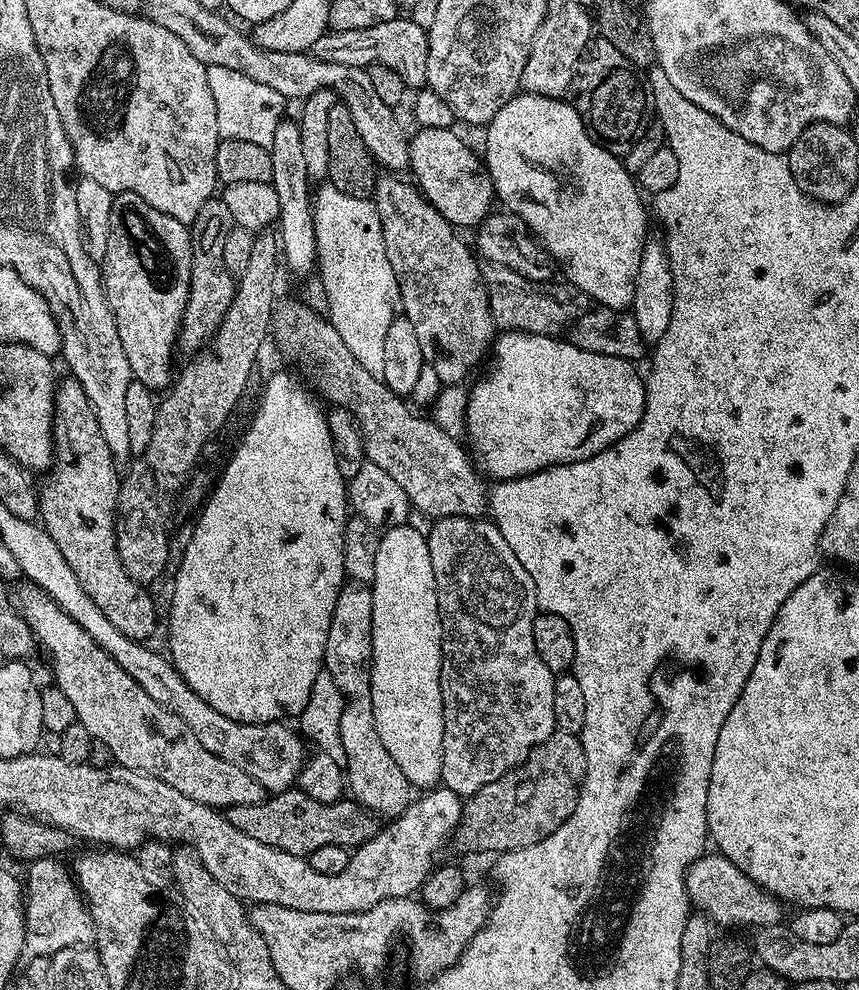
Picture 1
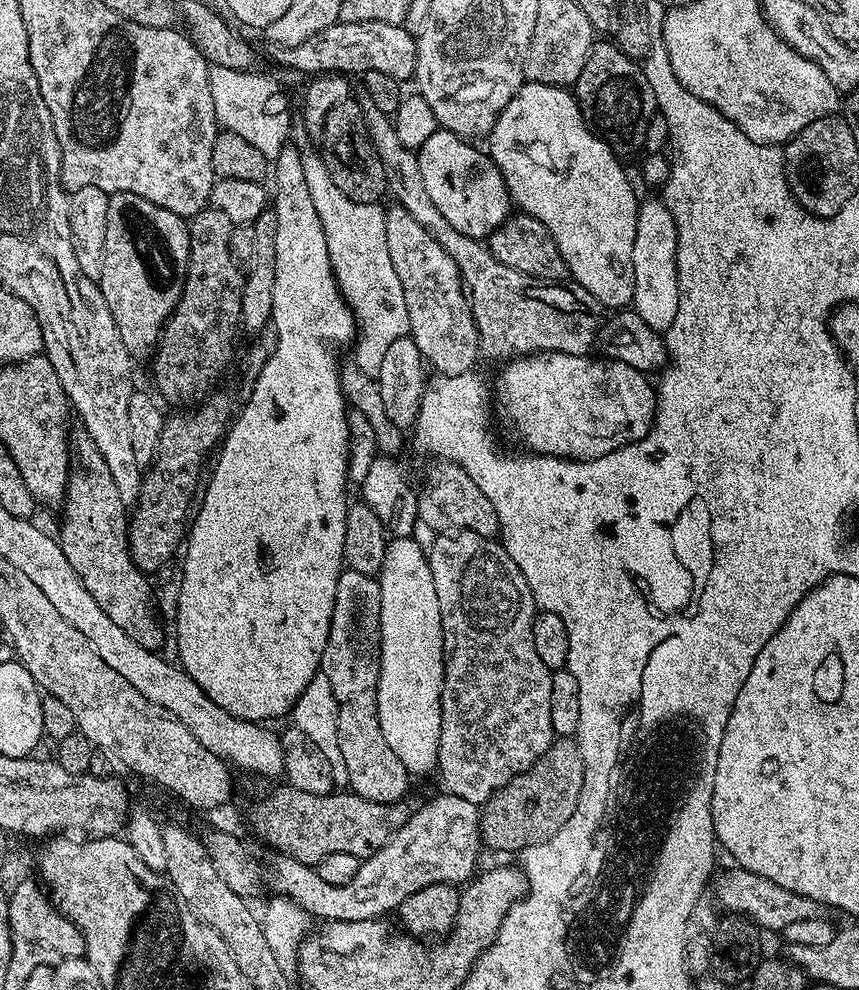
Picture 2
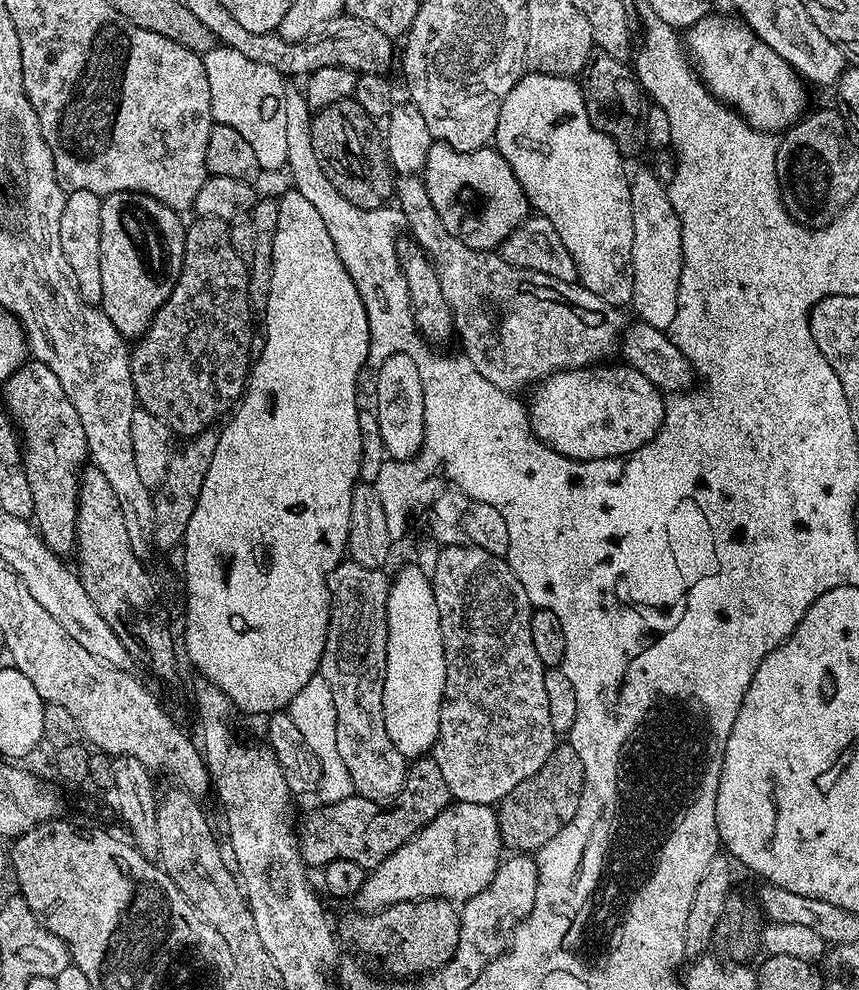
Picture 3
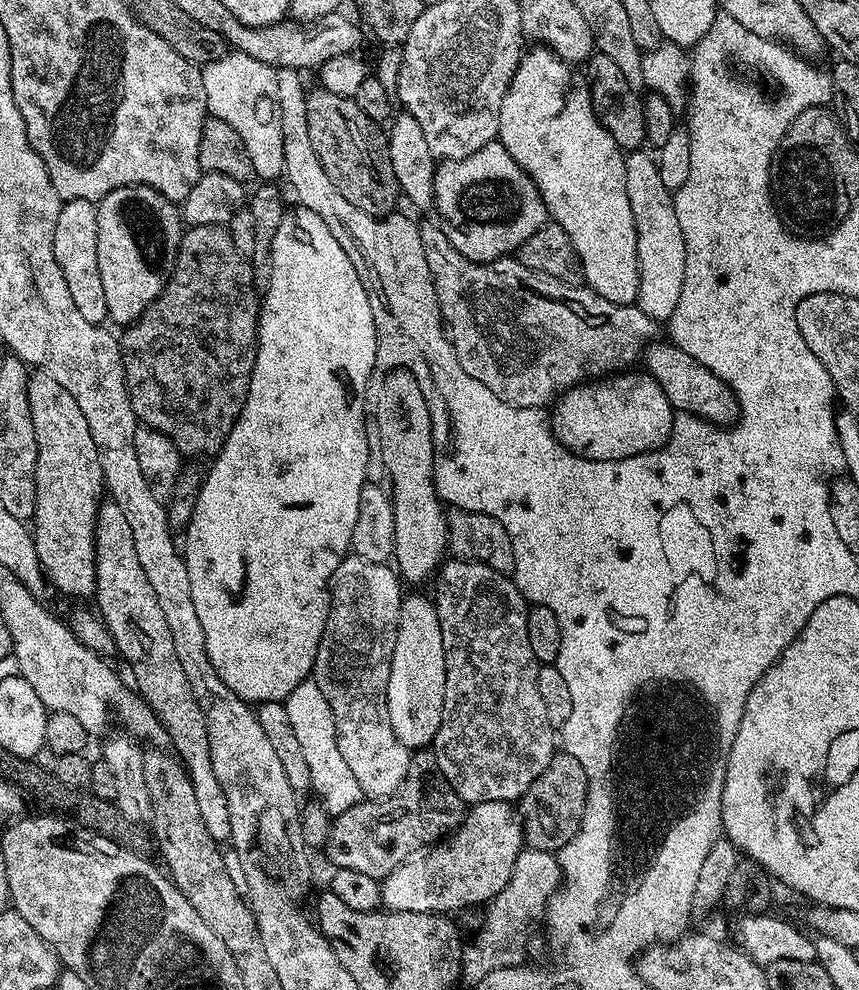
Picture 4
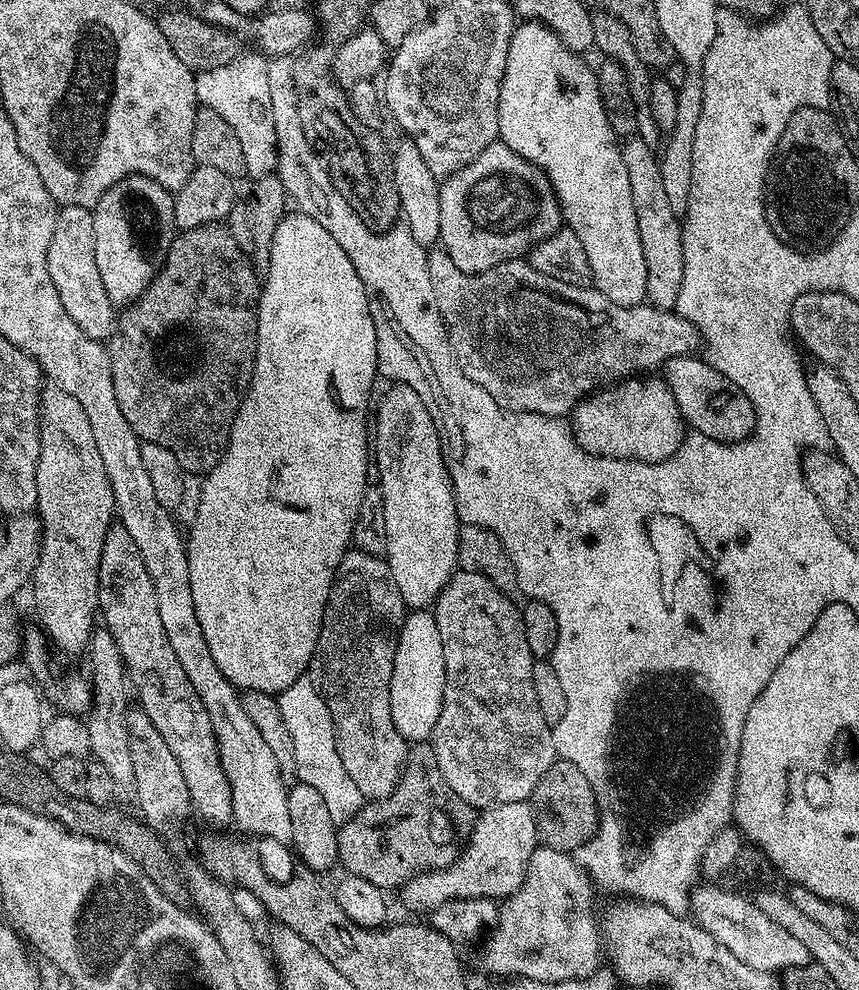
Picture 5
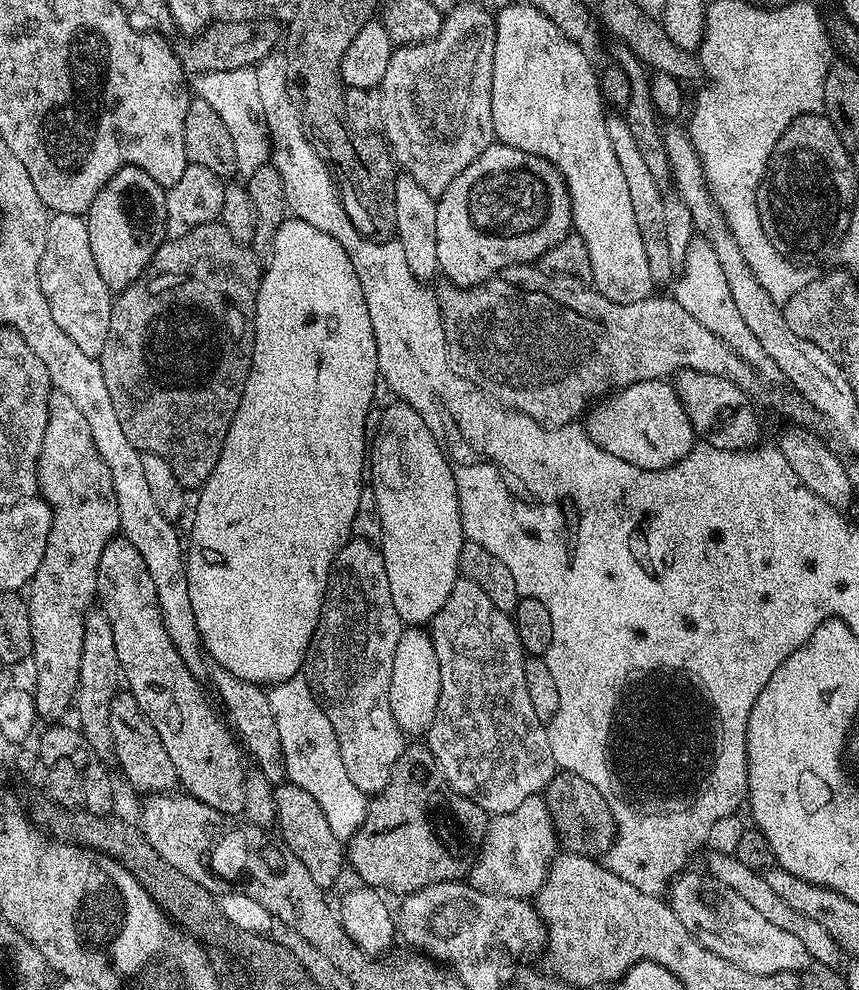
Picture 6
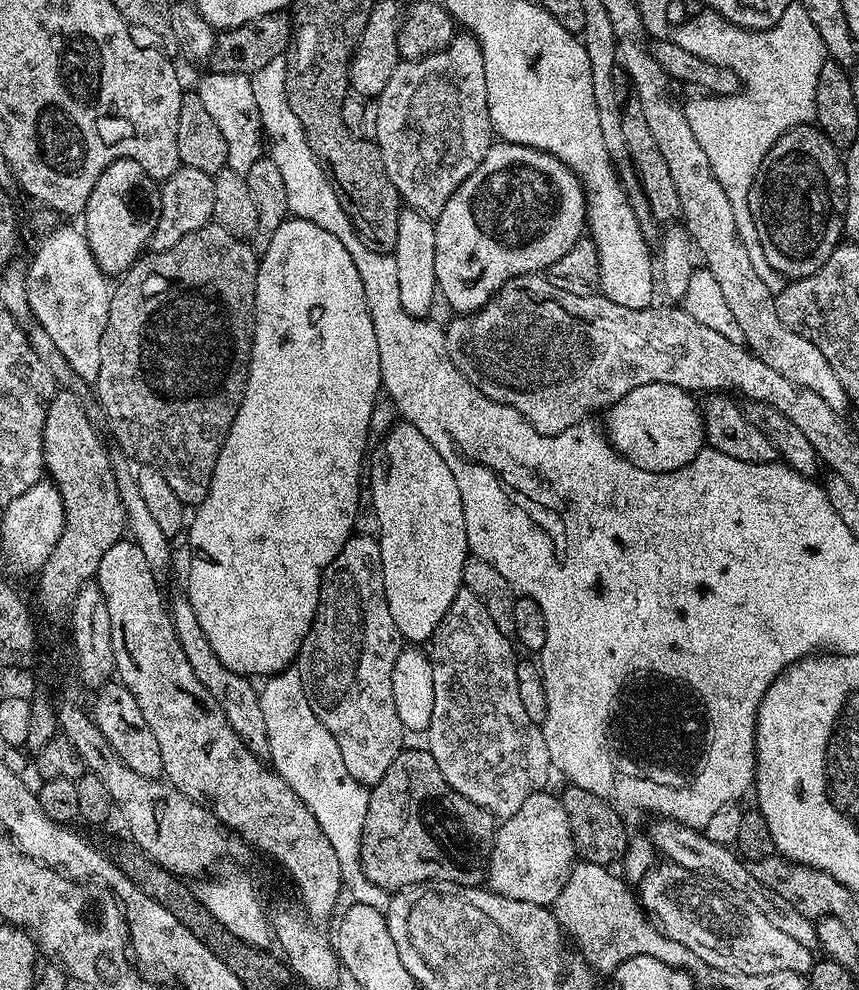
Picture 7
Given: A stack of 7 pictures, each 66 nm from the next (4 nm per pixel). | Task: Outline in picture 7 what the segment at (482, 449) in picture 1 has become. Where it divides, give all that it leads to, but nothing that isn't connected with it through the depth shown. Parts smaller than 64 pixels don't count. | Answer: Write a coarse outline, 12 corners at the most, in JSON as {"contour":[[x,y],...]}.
{"contour":[[654,382],[607,409],[634,466],[673,472],[706,447],[687,388]]}

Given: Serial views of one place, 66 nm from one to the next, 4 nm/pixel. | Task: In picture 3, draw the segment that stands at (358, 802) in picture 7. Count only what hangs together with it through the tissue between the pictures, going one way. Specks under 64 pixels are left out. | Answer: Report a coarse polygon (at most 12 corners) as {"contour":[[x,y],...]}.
{"contour":[[310,678],[286,711],[320,769],[318,796],[354,794],[338,755],[334,697]]}

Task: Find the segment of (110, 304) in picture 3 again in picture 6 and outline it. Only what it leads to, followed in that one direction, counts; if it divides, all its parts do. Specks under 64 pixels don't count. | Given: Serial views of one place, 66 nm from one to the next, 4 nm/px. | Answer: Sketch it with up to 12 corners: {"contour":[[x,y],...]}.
{"contour":[[133,164],[86,213],[90,254],[119,294],[163,246],[166,190]]}

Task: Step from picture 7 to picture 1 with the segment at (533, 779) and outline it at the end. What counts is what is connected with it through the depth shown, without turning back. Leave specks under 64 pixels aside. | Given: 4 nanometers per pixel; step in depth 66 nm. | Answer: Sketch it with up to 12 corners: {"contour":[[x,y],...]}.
{"contour":[[491,519],[428,536],[443,787],[557,731],[534,578]]}

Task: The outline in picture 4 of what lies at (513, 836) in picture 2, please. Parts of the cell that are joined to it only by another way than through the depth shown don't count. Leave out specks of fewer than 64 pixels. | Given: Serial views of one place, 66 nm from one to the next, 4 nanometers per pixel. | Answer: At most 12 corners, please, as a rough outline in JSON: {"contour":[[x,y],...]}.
{"contour":[[560,750],[520,795],[527,847],[555,853],[580,829],[588,779]]}

